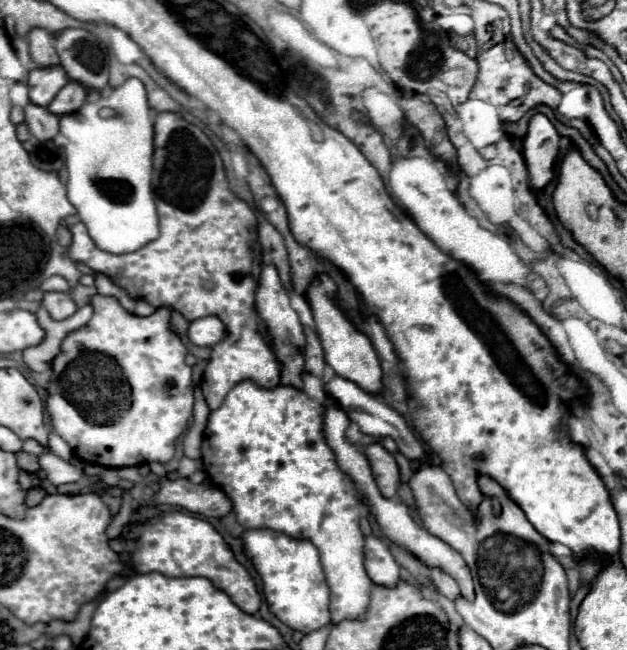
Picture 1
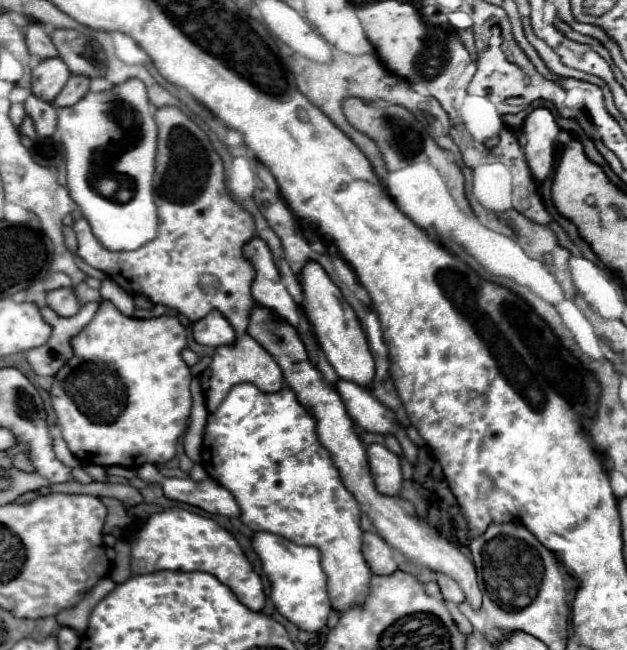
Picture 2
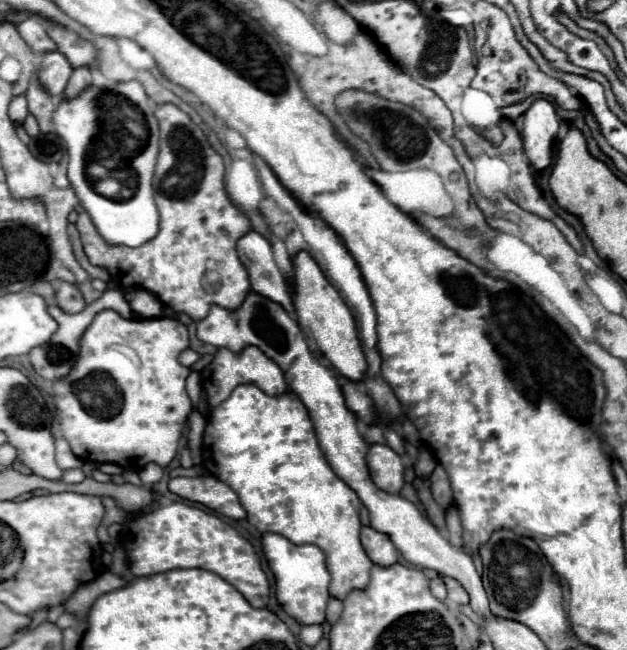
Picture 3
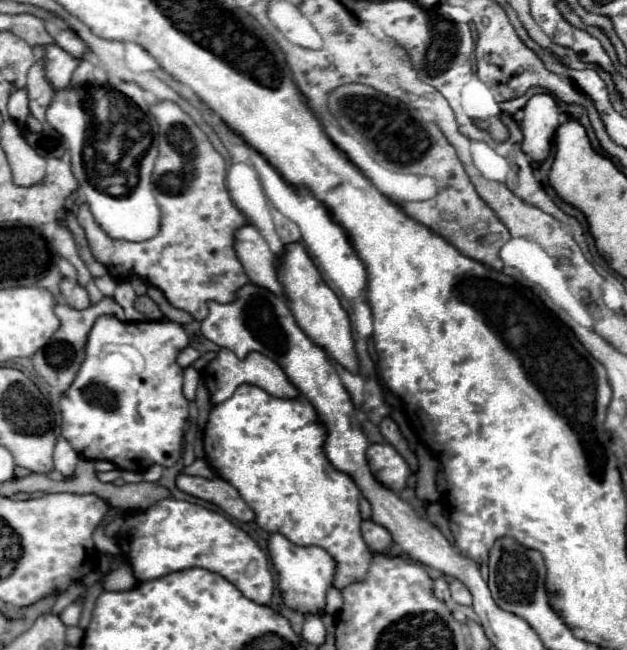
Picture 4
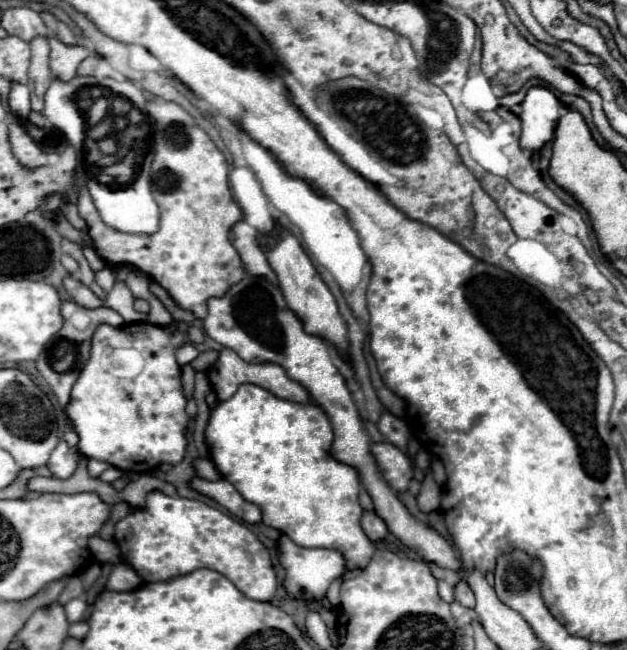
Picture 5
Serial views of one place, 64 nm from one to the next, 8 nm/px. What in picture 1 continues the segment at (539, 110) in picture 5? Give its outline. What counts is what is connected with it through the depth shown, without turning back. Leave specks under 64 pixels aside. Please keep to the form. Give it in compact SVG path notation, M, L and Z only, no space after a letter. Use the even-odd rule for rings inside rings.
M534 114L528 124L528 132L524 136L524 160L528 166L528 174L532 186L536 190L544 188L556 172L556 156L558 156L558 140L554 124L544 114Z

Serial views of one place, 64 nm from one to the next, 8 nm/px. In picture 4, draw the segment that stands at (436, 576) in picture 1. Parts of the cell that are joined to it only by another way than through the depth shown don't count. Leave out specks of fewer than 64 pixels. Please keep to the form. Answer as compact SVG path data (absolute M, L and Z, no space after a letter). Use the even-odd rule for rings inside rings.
M452 580L450 582L450 592L452 592L452 600L454 602L464 604L464 606L470 606L472 604L472 594L468 592L468 588L460 580Z

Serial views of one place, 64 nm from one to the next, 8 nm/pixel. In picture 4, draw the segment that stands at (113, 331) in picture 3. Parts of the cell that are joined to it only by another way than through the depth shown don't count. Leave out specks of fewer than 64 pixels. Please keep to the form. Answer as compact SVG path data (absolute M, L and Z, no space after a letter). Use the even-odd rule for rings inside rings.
M100 316L88 336L86 360L72 386L60 396L62 436L88 460L108 460L120 470L146 472L152 464L174 466L182 456L188 400L182 394L182 374L176 358L188 346L184 328L170 320L120 322L114 316Z

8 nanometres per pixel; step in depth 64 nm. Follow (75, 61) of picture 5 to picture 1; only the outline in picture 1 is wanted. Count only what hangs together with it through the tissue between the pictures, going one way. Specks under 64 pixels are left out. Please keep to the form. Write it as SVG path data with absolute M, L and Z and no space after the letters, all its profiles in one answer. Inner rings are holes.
M62 66L34 68L28 80L30 100L38 106L48 106L54 100L54 96L60 92L60 88L66 86L66 82L68 82L68 76Z

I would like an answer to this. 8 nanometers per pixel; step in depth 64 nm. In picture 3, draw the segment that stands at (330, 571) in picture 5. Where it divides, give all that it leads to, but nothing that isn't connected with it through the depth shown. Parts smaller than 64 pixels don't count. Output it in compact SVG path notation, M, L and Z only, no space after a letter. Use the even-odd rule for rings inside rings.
M264 534L262 548L270 570L276 576L276 596L282 604L284 612L296 618L300 624L322 624L326 618L326 604L328 604L328 584L330 572L326 568L326 556L318 546L306 544L296 546L280 534Z

